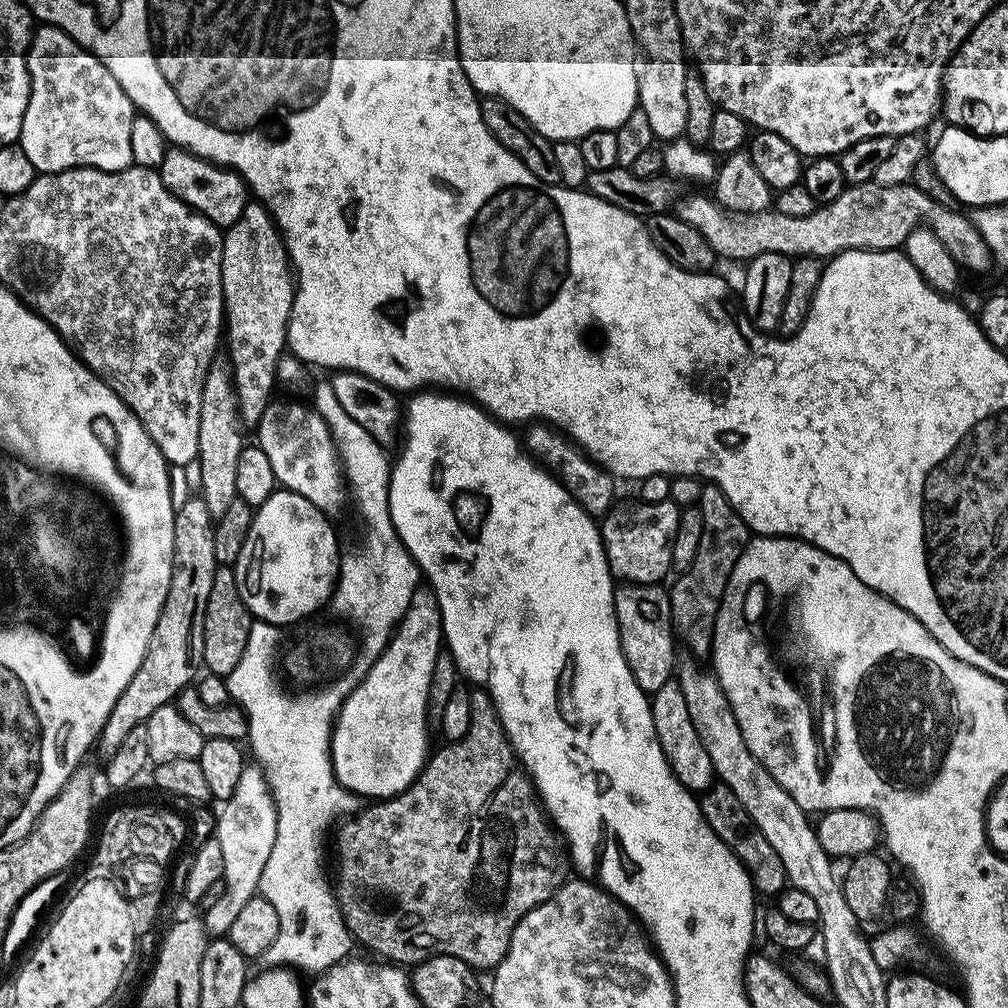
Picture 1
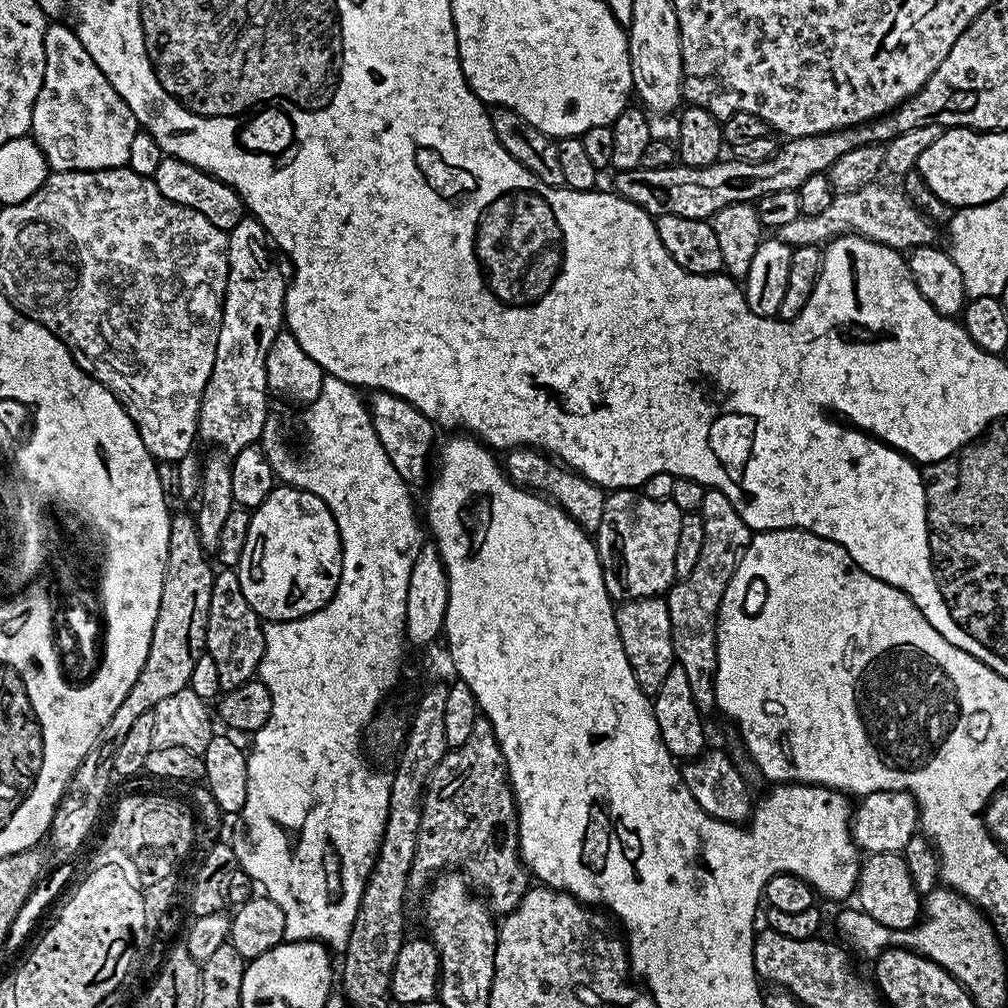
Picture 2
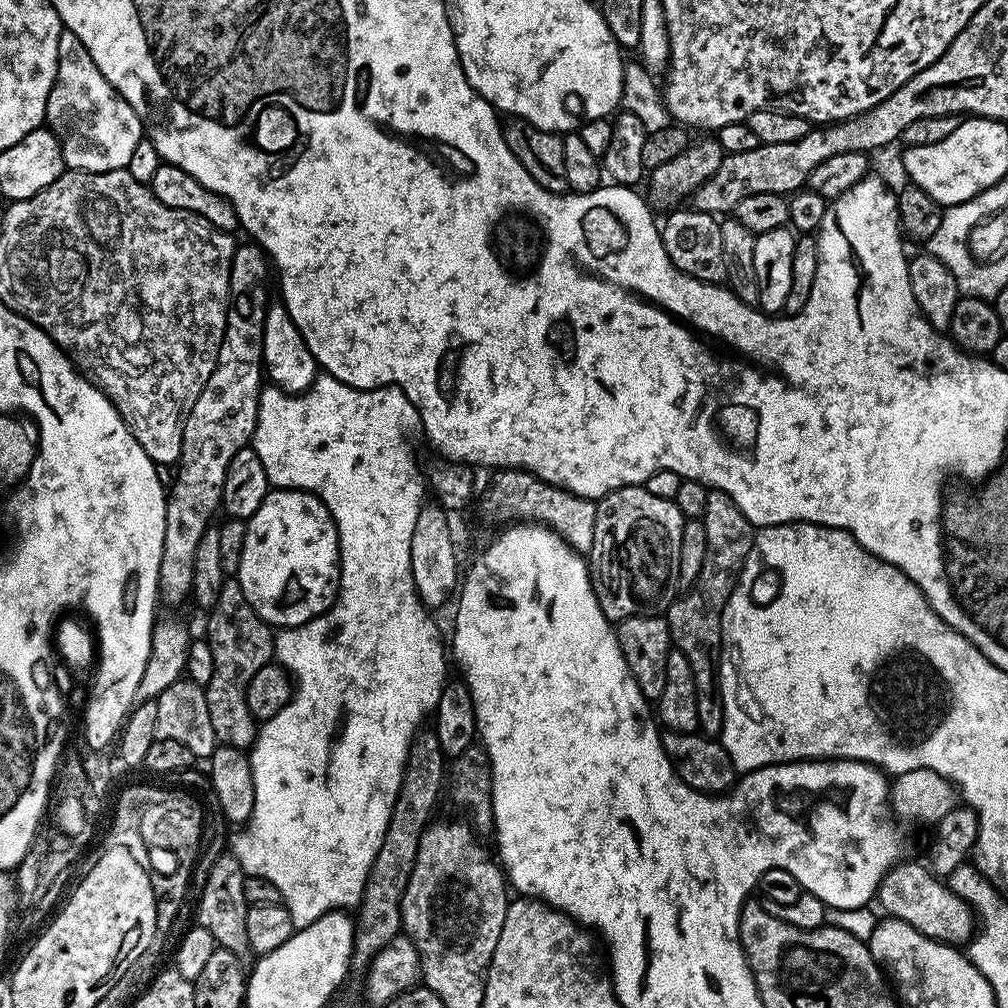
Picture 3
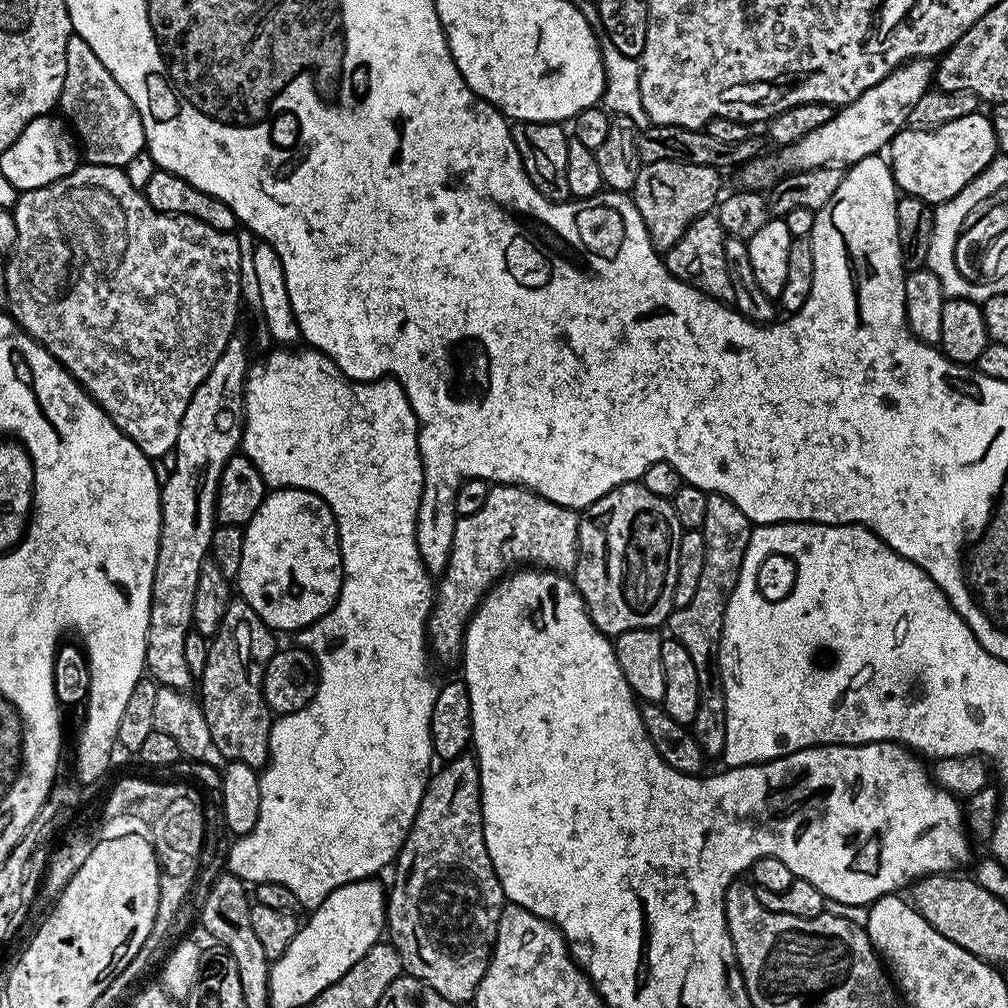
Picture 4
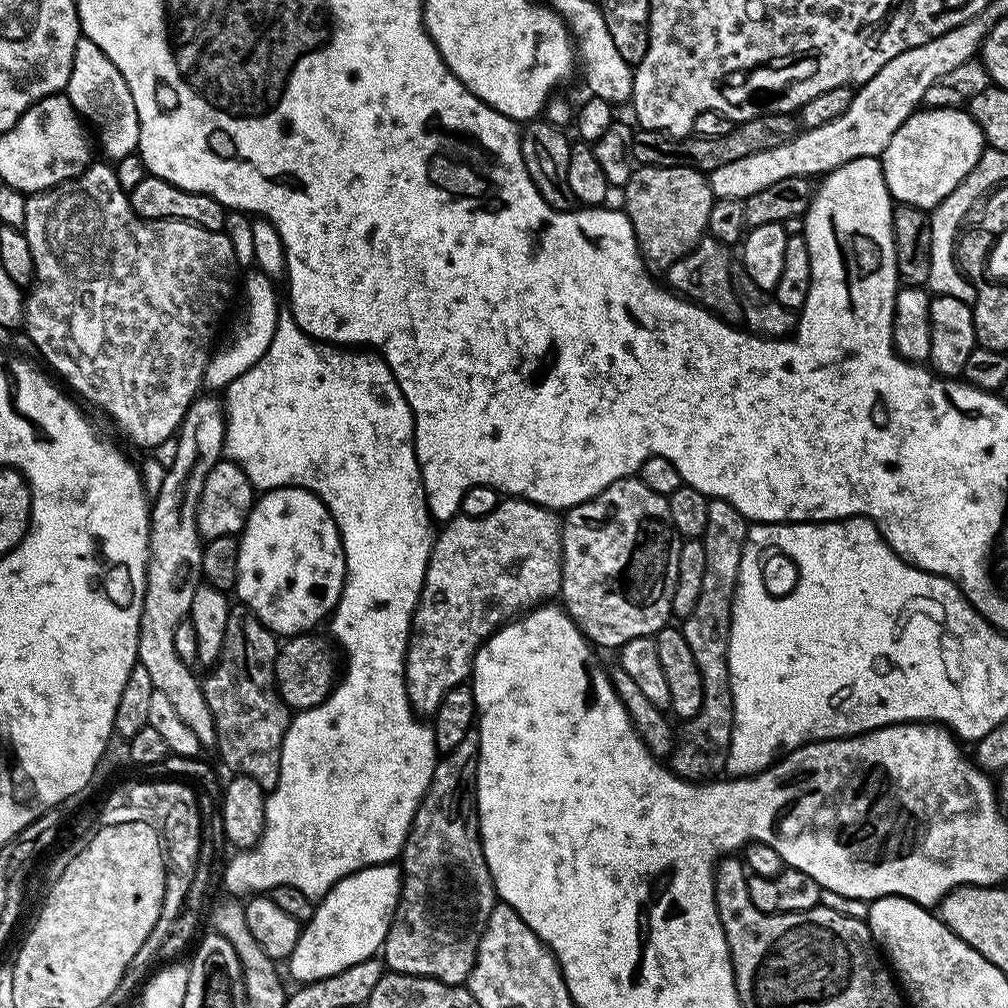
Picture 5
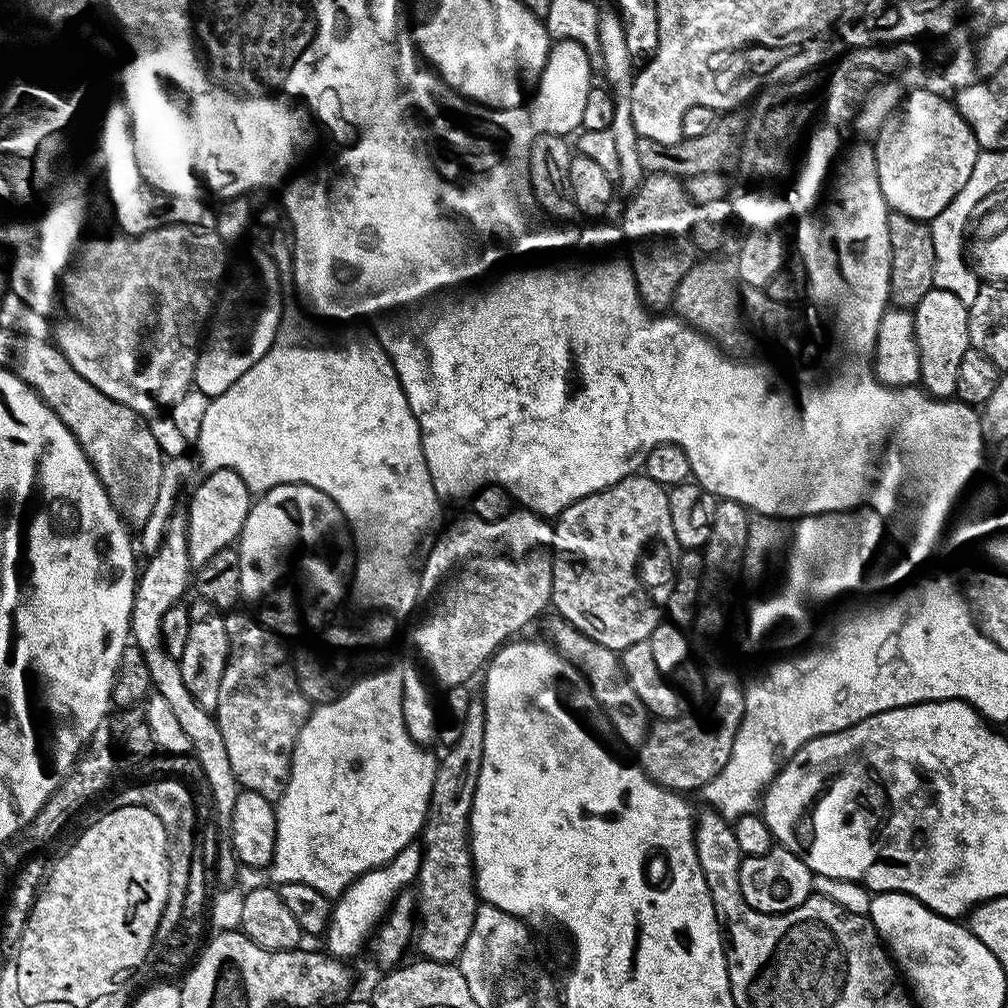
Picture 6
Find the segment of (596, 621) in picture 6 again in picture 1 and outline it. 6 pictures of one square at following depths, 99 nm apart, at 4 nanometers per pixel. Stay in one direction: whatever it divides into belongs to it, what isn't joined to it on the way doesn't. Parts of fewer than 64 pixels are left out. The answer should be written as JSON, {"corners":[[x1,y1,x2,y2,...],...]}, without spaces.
{"corners":[[670,498,657,504,635,503,617,503,599,525,608,568,620,582,660,584,663,576,673,571,674,530,678,530,681,509]]}

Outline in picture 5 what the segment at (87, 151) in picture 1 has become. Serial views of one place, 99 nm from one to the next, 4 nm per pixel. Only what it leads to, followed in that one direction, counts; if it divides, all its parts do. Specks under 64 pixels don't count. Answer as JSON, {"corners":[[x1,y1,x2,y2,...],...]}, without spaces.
{"corners":[[81,38,78,46,74,46,74,66,70,70,66,95,81,121,89,125,92,123,96,127,95,143,98,148,100,143,100,148,109,156,105,156,109,161,121,160,139,149,140,123,138,110,134,110,130,86,126,86,126,78,122,78,118,66,114,66,114,62,110,62,110,58,106,58,106,54,94,46,94,42]]}

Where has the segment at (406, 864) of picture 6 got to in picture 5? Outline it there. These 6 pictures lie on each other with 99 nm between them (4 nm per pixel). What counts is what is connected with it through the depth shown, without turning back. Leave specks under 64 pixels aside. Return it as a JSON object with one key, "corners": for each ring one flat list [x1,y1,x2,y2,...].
{"corners":[[399,863,375,864,340,879,321,897,286,962,295,983,321,980,377,955,400,900,402,876]]}

